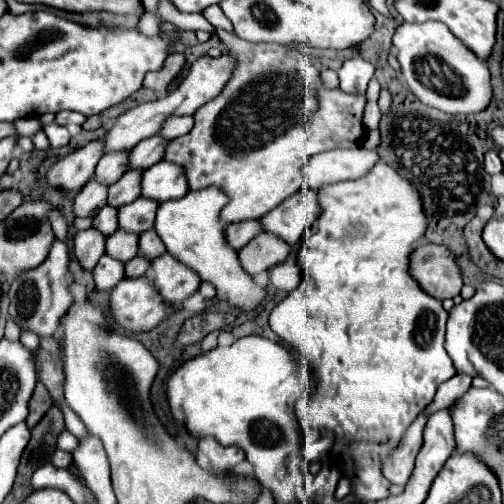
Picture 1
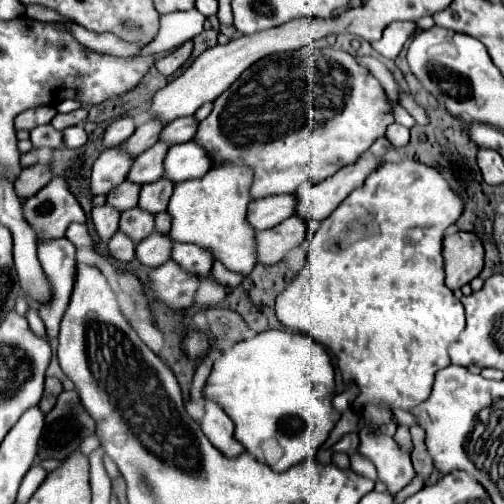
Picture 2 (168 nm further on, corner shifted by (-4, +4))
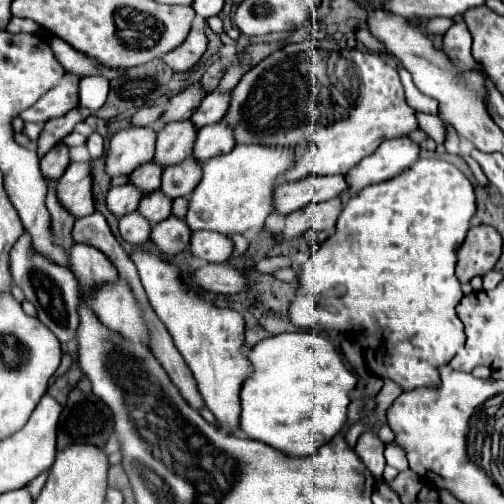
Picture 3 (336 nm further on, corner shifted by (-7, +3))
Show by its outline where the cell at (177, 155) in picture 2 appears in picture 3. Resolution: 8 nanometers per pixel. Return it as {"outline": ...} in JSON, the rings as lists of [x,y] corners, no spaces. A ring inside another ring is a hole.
{"outline":[[[219,121],[219,123],[205,125],[199,129],[195,149],[193,149],[193,157],[203,163],[211,157],[229,153],[233,147],[235,147],[233,129],[229,125],[225,125],[225,121]]]}

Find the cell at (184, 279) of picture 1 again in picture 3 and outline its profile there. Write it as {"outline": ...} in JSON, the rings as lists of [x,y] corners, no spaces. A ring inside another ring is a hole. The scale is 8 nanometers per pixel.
{"outline":[[[193,231],[191,253],[209,263],[223,263],[233,255],[233,241],[217,231]]]}

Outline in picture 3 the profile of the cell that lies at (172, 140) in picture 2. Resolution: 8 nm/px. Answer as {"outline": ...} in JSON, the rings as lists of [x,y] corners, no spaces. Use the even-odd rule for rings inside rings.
{"outline":[[[211,91],[211,93],[207,93],[201,107],[193,113],[191,121],[195,121],[197,127],[221,121],[225,117],[227,109],[229,109],[229,101],[231,101],[231,91]]]}

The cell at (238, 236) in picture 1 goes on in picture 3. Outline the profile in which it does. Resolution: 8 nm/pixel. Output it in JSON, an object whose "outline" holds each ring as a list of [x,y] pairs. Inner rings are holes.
{"outline":[[[309,175],[299,181],[281,183],[275,189],[275,213],[289,215],[299,207],[307,207],[313,201],[327,201],[339,197],[347,189],[345,175]]]}

